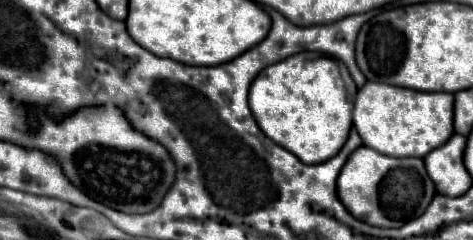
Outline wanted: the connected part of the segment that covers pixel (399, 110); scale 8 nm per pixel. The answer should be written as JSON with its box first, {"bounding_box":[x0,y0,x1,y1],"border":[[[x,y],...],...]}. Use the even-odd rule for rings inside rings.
{"bounding_box":[353,82,453,158],"border":[[[365,82],[355,98],[353,124],[363,138],[363,144],[381,154],[405,158],[425,158],[431,150],[445,144],[453,134],[453,96],[451,94],[421,94],[401,86],[381,86],[381,82]]]}

